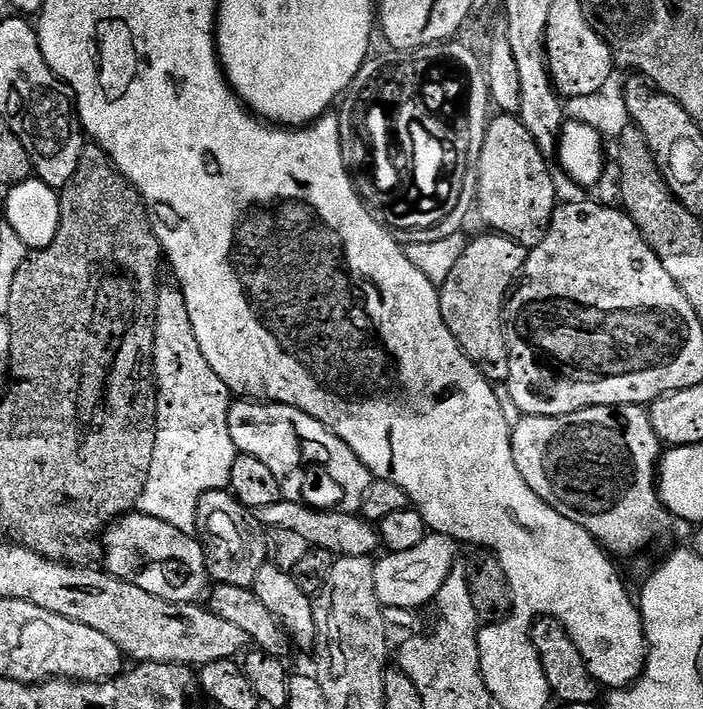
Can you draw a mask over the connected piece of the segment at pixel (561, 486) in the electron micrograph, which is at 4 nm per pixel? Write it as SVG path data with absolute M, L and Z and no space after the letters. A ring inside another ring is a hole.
M615 404L612 408L610 406L583 408L574 414L565 416L521 415L519 419L520 421L517 424L515 421L512 428L514 466L518 466L518 474L522 474L522 478L526 478L526 486L530 486L530 490L534 490L534 494L538 494L538 498L542 498L542 502L546 502L554 510L558 510L558 514L562 514L562 518L570 518L570 522L585 528L593 538L600 541L609 553L615 554L617 557L619 557L618 555L632 556L635 552L642 551L663 530L664 523L670 520L670 513L664 507L660 500L660 493L657 491L658 465L662 457L662 445L658 434L654 434L654 426L648 417L647 407L639 404Z

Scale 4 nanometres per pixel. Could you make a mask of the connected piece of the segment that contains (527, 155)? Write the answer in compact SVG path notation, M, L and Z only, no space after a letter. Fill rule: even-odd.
M496 114L488 120L486 127L483 129L484 141L480 144L480 161L475 161L474 172L476 168L476 204L480 207L480 216L489 224L493 233L509 236L514 242L518 242L526 249L533 249L538 246L538 242L542 242L542 238L546 238L546 234L550 230L550 222L552 215L556 213L558 207L558 199L556 200L556 180L552 177L552 172L548 169L550 164L549 157L542 154L542 150L538 150L538 146L534 142L534 138L530 138L530 130L526 130L526 126L520 121L519 115L516 114Z

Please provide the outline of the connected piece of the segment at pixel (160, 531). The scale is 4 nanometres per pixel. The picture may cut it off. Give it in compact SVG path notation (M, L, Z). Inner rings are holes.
M139 510L121 516L102 536L103 567L120 580L175 604L199 601L200 595L210 588L208 567L204 561L204 548L195 535L178 530L158 518L150 518Z

